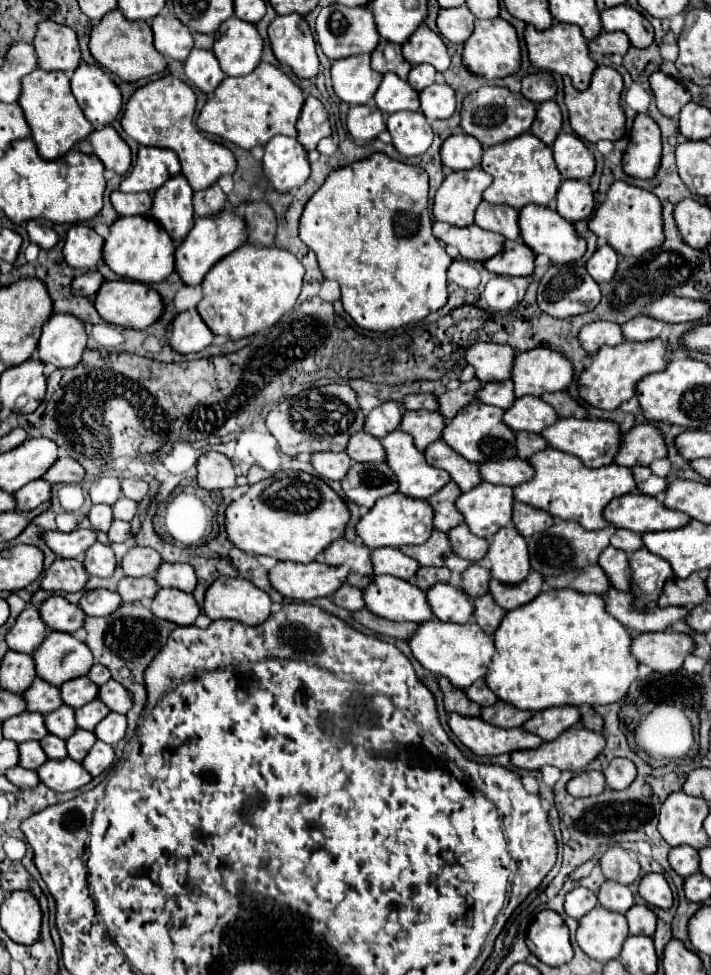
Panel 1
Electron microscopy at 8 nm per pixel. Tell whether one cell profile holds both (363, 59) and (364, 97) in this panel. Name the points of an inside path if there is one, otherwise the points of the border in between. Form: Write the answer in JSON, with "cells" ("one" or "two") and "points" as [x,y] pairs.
{"cells":"one","points":[[364,78]]}

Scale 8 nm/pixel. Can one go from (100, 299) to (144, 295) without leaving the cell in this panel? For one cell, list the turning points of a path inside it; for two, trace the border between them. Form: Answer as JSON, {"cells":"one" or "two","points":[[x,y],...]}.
{"cells":"one","points":[[124,307]]}

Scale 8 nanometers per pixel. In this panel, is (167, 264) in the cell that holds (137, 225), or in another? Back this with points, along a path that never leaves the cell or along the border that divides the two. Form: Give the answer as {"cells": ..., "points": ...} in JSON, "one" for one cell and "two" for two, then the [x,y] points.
{"cells":"one","points":[[160,252]]}

